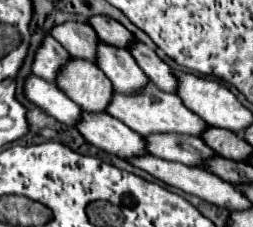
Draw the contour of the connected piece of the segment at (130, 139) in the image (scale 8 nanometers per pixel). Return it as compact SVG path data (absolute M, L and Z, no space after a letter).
M84 112L78 118L76 130L84 136L92 146L116 154L120 158L140 156L144 154L144 138L134 130L126 128L120 120L114 120L106 112Z

